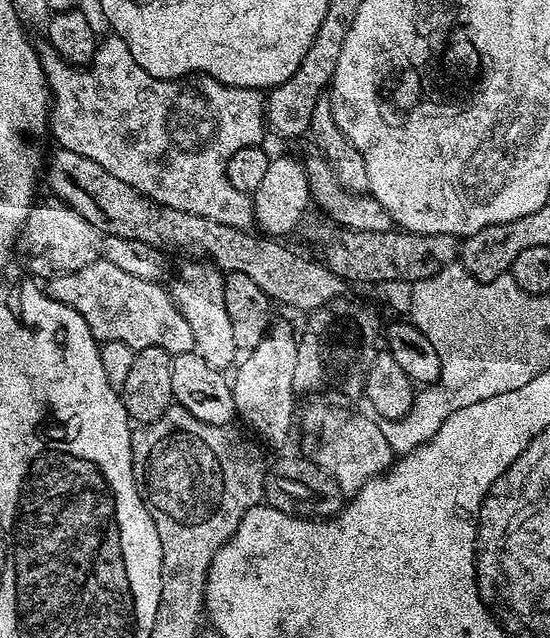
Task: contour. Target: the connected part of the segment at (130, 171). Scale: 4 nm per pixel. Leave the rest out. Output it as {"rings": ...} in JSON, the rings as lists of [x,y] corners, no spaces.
{"rings":[[[115,34],[106,35],[98,43],[93,61],[85,67],[68,64],[54,48],[48,46],[40,49],[39,63],[45,71],[47,92],[51,97],[51,136],[53,132],[54,138],[58,140],[56,143],[60,147],[75,150],[75,154],[83,154],[83,158],[91,158],[91,162],[99,162],[99,166],[103,166],[103,170],[107,170],[107,174],[115,174],[115,178],[119,178],[119,182],[127,182],[127,186],[131,186],[142,196],[148,196],[155,204],[164,204],[175,210],[190,212],[207,218],[211,222],[223,222],[223,226],[245,229],[245,220],[254,220],[252,199],[244,192],[237,192],[235,186],[231,186],[231,182],[227,182],[227,162],[231,158],[231,154],[235,154],[235,150],[243,150],[252,144],[260,145],[261,139],[267,136],[266,97],[260,91],[231,88],[227,84],[220,84],[215,77],[204,74],[194,74],[180,80],[160,80],[147,74],[147,70],[143,70],[143,66],[139,66],[135,62],[135,58],[131,58],[131,50],[127,50],[127,42],[123,42],[123,38],[119,38]]]}

